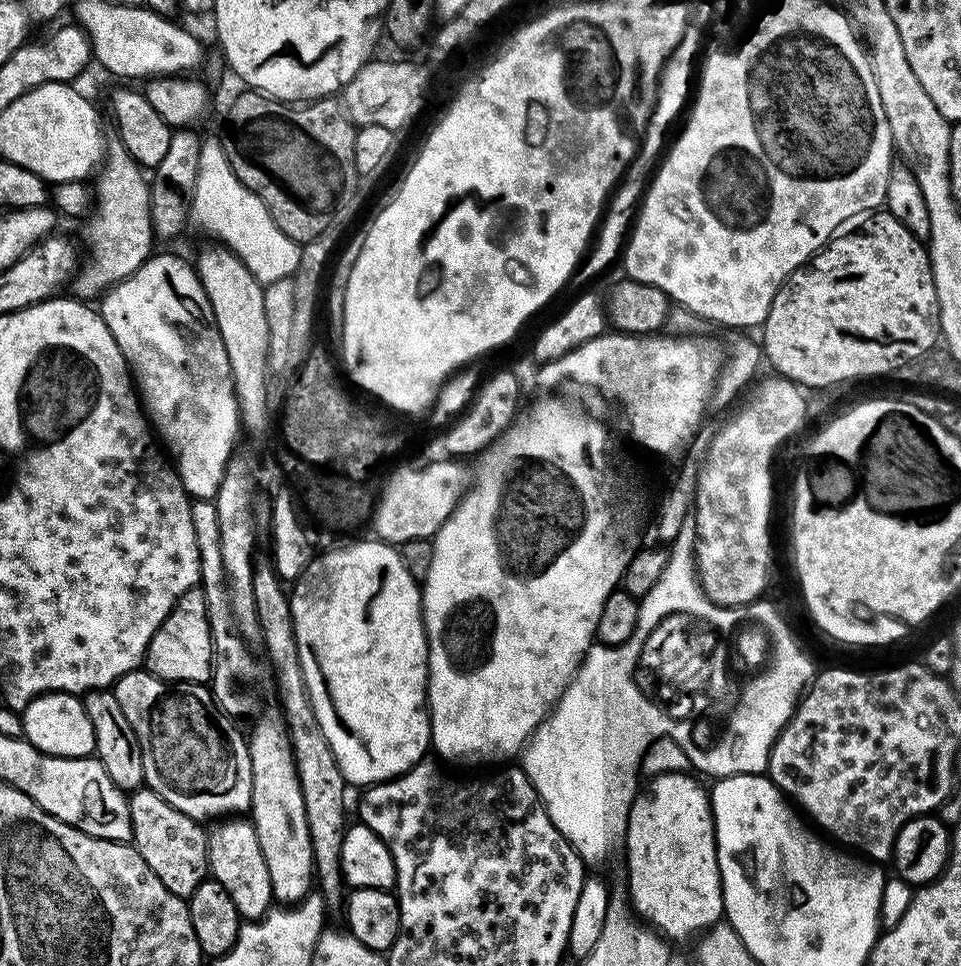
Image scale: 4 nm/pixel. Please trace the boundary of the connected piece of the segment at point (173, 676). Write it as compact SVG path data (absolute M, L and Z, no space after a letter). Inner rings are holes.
M203 587L186 590L158 626L148 643L147 671L159 678L178 684L208 684L212 678L212 620L208 616L208 600Z

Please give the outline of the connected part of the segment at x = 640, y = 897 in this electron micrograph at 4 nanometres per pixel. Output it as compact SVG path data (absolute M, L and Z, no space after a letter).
M664 772L654 777L645 792L637 791L628 815L626 896L631 911L669 941L691 941L713 924L721 923L724 916L712 801L709 793L700 789L697 777L692 776Z

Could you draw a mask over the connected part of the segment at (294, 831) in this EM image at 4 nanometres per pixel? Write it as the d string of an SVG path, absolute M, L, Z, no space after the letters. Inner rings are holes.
M261 715L251 734L247 737L252 771L252 806L250 822L258 834L258 846L262 846L262 858L266 858L266 870L270 870L272 895L281 905L291 906L309 895L314 884L312 867L312 839L306 822L306 806L300 789L300 779L296 776L296 763L288 741L288 733L279 719Z

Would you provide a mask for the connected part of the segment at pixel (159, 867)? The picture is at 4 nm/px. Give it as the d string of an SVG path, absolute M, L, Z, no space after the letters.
M144 786L131 793L128 809L132 823L131 843L138 854L158 874L162 886L175 896L190 897L200 883L209 879L208 838L197 821L170 806L159 794Z

